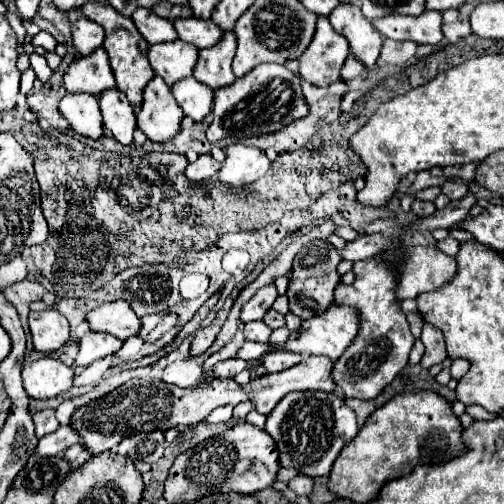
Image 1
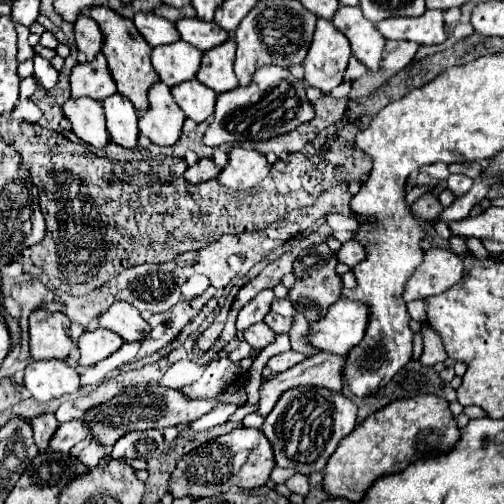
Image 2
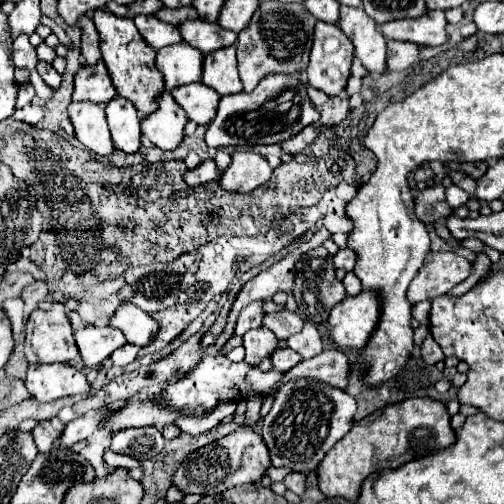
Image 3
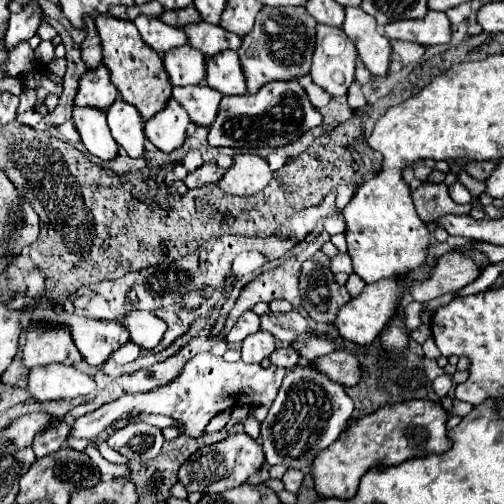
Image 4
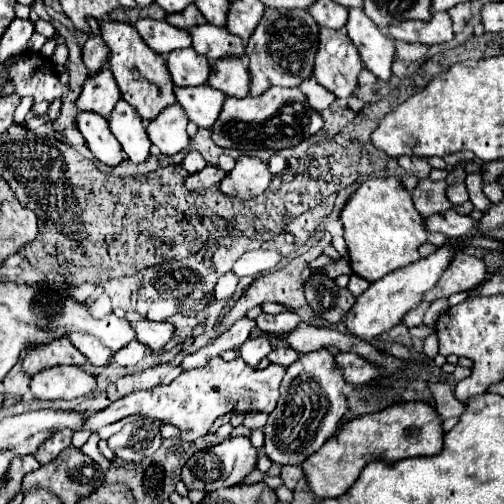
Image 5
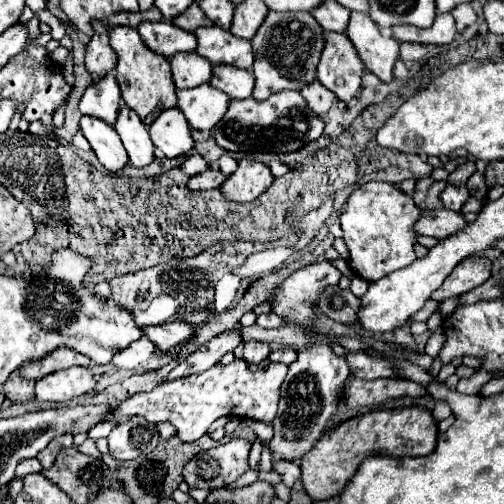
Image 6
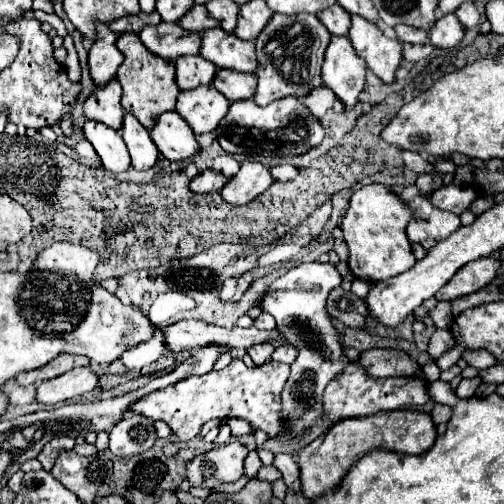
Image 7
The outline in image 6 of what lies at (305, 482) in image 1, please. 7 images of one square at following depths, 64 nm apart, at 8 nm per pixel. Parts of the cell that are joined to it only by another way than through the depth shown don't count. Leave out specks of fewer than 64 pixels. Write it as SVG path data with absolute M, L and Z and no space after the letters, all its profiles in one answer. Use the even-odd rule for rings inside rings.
M278 460L274 464L274 470L282 476L282 482L292 488L294 482L300 478L300 466L296 462L286 462L286 460Z

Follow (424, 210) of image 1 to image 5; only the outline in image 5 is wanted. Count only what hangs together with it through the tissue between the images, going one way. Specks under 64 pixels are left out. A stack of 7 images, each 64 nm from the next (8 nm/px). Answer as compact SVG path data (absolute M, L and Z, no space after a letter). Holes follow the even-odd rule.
M428 178L420 180L412 192L412 200L422 218L428 218L432 214L440 214L446 210L454 210L458 214L470 214L474 210L472 202L452 206L446 198L446 182L444 180L440 180L440 182L432 182Z

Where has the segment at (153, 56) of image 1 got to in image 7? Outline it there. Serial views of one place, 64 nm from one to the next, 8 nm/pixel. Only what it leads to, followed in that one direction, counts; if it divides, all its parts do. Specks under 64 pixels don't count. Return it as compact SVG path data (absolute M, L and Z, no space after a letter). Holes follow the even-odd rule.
M200 54L178 56L174 64L176 64L176 84L180 90L192 90L202 84L210 84L216 74L216 66L204 60Z

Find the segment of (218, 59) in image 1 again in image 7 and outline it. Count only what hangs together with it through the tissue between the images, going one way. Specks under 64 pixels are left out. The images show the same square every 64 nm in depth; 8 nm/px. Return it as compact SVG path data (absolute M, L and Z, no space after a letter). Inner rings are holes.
M220 68L214 76L214 86L230 100L248 100L256 92L256 76L246 72L232 72L226 68Z

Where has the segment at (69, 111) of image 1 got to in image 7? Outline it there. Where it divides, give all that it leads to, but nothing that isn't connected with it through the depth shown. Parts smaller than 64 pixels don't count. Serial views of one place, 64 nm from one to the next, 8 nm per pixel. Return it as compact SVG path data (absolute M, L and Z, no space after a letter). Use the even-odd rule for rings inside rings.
M86 120L84 122L84 136L94 146L96 154L102 160L102 166L108 172L118 174L118 172L124 172L130 168L130 156L128 156L126 144L124 144L122 136L118 134L118 130L112 130L100 122Z

